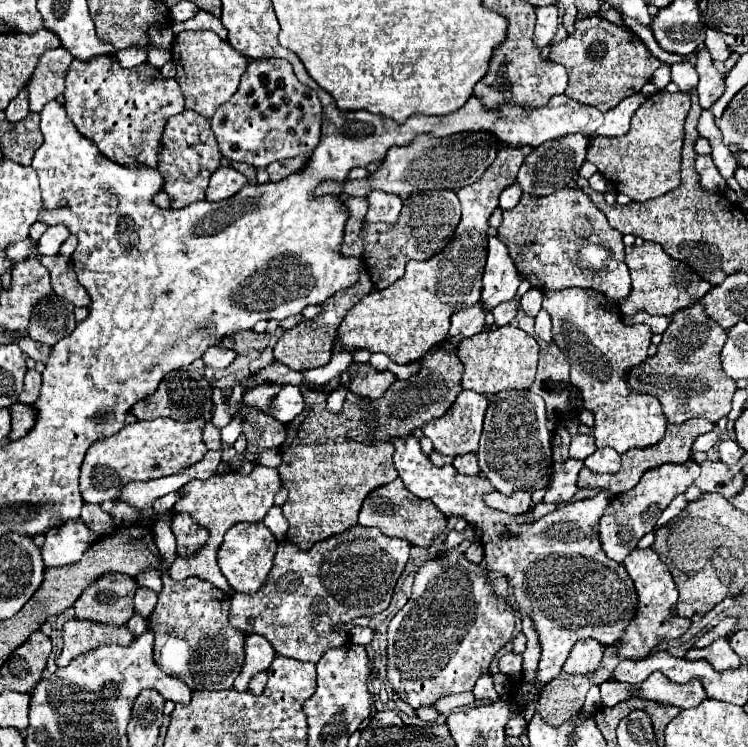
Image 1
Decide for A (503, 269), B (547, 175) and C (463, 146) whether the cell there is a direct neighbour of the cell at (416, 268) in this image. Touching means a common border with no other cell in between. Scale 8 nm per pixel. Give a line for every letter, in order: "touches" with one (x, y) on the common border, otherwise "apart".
A: touches (483, 269)
B: touches (521, 165)
C: touches (483, 172)

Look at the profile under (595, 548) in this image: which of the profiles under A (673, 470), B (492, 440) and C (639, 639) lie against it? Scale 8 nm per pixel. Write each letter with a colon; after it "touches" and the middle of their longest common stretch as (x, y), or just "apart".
A: touches (600, 537)
B: touches (500, 491)
C: touches (637, 599)

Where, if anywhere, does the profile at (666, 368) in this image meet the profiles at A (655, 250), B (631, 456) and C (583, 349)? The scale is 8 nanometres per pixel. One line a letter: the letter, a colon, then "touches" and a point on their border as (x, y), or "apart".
A: touches (686, 307)
B: touches (691, 418)
C: touches (644, 391)

